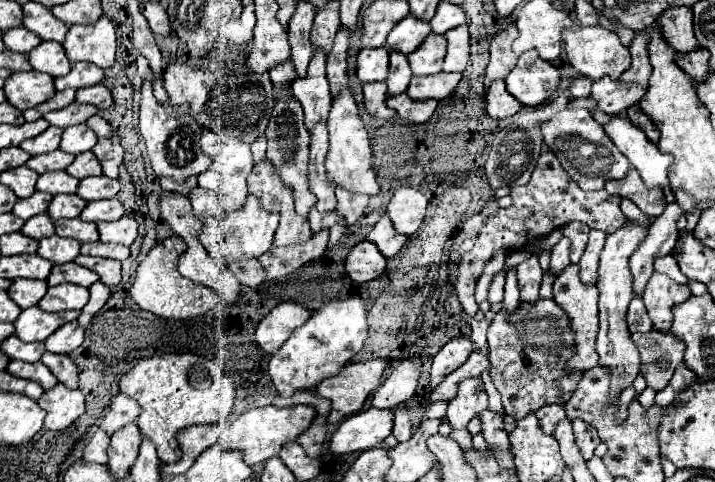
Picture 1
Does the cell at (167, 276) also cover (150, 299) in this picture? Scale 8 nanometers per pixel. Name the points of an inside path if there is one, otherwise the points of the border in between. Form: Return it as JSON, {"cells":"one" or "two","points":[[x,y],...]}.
{"cells":"one","points":[[157,299]]}

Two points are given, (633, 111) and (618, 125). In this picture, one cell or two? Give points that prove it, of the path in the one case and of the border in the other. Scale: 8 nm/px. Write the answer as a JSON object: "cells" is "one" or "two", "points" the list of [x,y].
{"cells":"two","points":[[624,114],[629,118],[630,122],[633,122],[636,126],[642,128],[643,133],[646,134],[650,142],[657,144]]}

